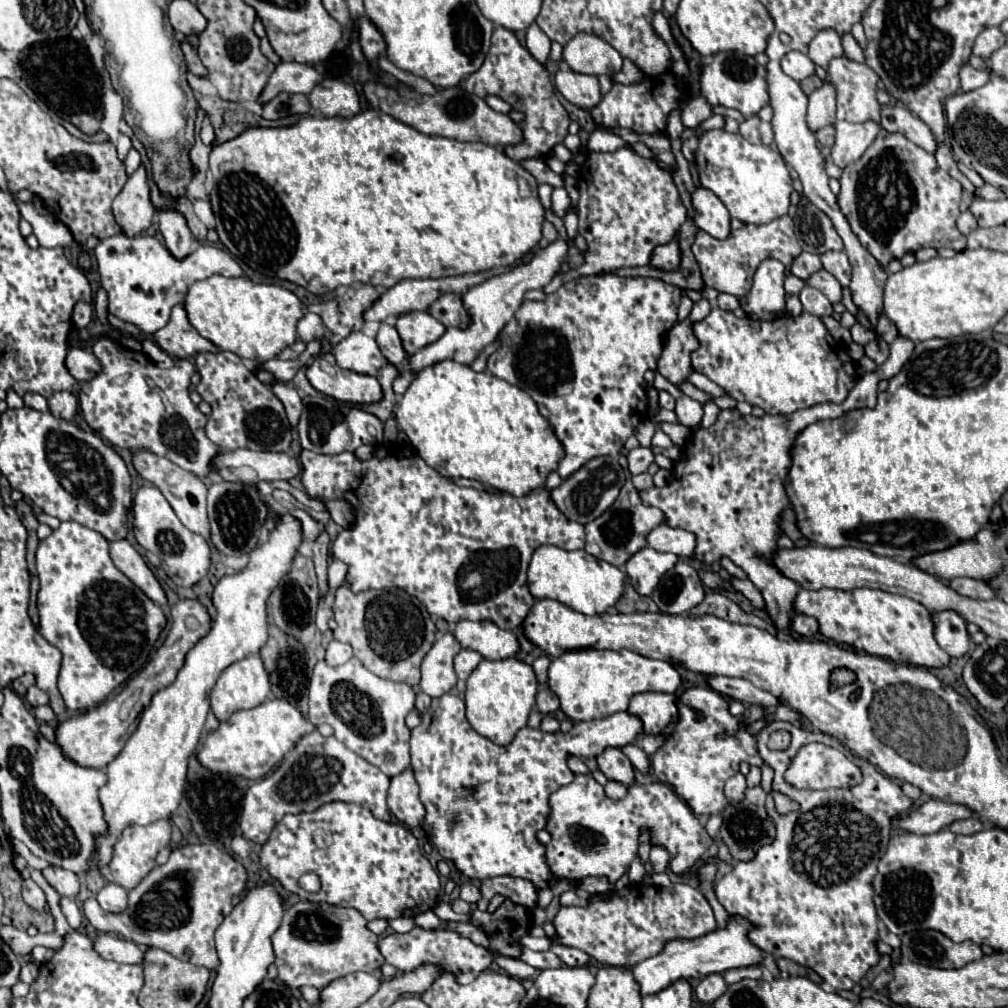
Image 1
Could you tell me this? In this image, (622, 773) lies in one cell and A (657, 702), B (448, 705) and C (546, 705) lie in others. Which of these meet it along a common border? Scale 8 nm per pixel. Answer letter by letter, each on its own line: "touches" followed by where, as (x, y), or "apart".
A: apart
B: touches (605, 748)
C: apart

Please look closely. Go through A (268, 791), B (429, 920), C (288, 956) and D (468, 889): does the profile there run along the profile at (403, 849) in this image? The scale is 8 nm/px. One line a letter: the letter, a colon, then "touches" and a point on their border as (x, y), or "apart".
A: touches (325, 804)
B: touches (422, 912)
C: touches (336, 905)
D: apart

